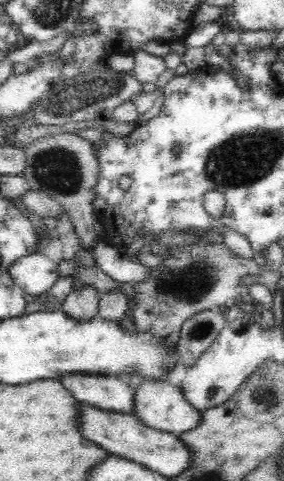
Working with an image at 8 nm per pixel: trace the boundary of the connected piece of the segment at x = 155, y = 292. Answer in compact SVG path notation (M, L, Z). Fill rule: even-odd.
M195 245L187 249L173 249L171 257L161 257L161 269L151 271L151 279L137 283L137 309L130 313L139 334L149 332L159 338L179 331L180 327L197 313L215 308L231 308L236 303L237 285L243 275L257 276L261 269L257 263L235 257L225 245Z

